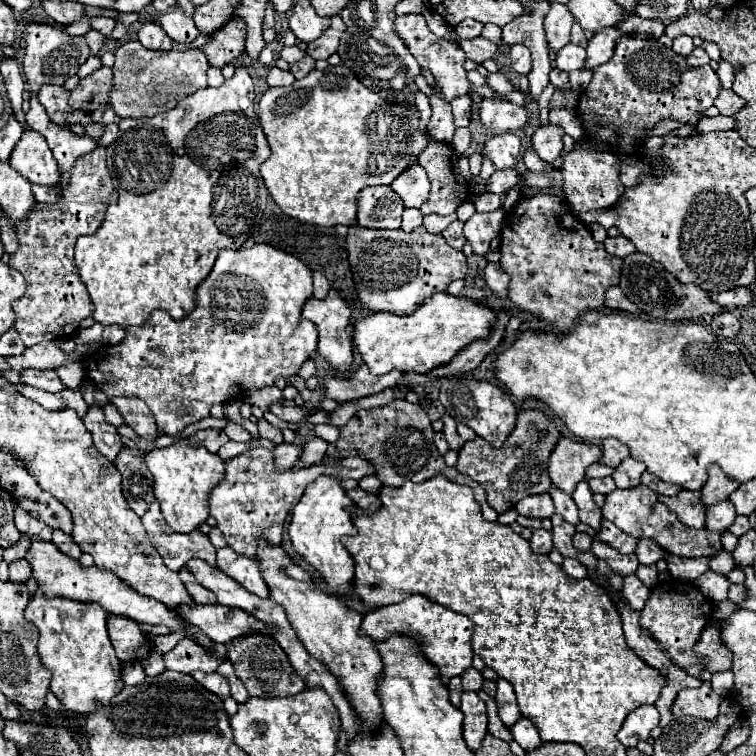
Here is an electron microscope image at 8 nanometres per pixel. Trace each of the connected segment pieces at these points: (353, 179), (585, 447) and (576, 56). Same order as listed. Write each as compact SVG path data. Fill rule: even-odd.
M342 64L314 70L286 88L268 88L258 102L258 116L272 150L270 158L260 166L260 174L268 192L284 214L314 226L354 224L356 194L366 186L392 184L394 178L398 178L398 174L406 170L406 166L418 162L418 154L426 148L426 132L420 130L418 108L382 98L378 92L362 86L356 74Z
M560 438L548 458L548 476L556 488L572 494L576 484L584 480L586 468L600 458L602 450L598 446L576 442L572 438Z
M566 44L556 56L556 68L564 72L580 70L584 68L584 62L586 62L586 50L576 44Z

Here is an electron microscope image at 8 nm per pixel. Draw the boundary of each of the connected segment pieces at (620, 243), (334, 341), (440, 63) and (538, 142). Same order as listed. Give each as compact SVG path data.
M624 236L606 238L604 248L606 248L610 254L618 256L618 258L626 258L626 256L630 256L632 252L636 252L636 246L634 246L634 244L632 244L628 238L624 238Z
M330 290L324 300L310 298L304 304L302 316L318 326L318 352L344 374L352 364L352 340L346 330L350 324L350 308L344 298L336 290Z
M404 14L404 16L398 16L396 22L394 22L394 30L396 30L396 34L400 34L402 42L406 42L406 48L418 60L418 64L422 68L428 68L434 74L434 78L436 78L436 82L440 86L440 94L442 94L444 100L450 102L452 98L468 94L470 82L468 82L466 70L462 66L464 60L466 60L466 56L464 56L464 52L462 52L462 48L458 44L448 42L448 40L438 38L436 34L432 34L430 28L426 26L426 20L424 20L422 14Z
M548 122L546 126L538 126L532 136L536 154L544 162L554 162L562 152L562 136L564 136L564 130L552 122Z

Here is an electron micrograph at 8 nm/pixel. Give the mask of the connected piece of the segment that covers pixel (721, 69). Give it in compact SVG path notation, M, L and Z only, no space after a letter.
M720 58L718 64L720 64L720 66L718 66L718 76L720 76L720 80L722 80L722 86L732 86L732 78L734 78L734 74L732 74L732 64L726 62L726 60L722 60L722 58Z

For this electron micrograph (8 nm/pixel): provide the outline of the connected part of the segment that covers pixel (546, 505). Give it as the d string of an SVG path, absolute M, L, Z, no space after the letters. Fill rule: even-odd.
M546 492L546 494L528 496L528 498L520 500L516 504L516 510L528 518L550 518L554 514L554 504L552 504L550 494Z

